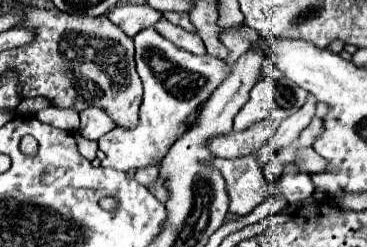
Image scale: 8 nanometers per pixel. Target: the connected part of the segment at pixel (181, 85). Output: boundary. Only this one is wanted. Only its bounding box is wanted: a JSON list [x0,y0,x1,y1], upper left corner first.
[98,27,232,171]

